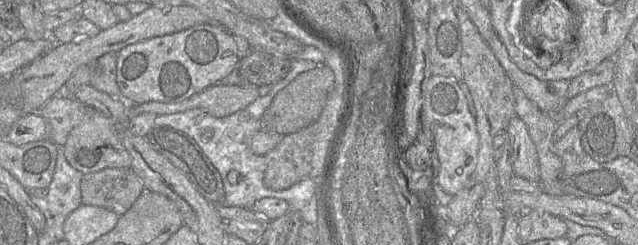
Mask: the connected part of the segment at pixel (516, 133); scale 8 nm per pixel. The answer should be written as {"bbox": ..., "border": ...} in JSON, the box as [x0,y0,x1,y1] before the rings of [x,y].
{"bbox":[505,116,540,182],"border":[[[515,116],[510,120],[505,132],[513,146],[513,171],[515,176],[532,182],[540,182],[536,147],[525,123],[518,116]]]}

